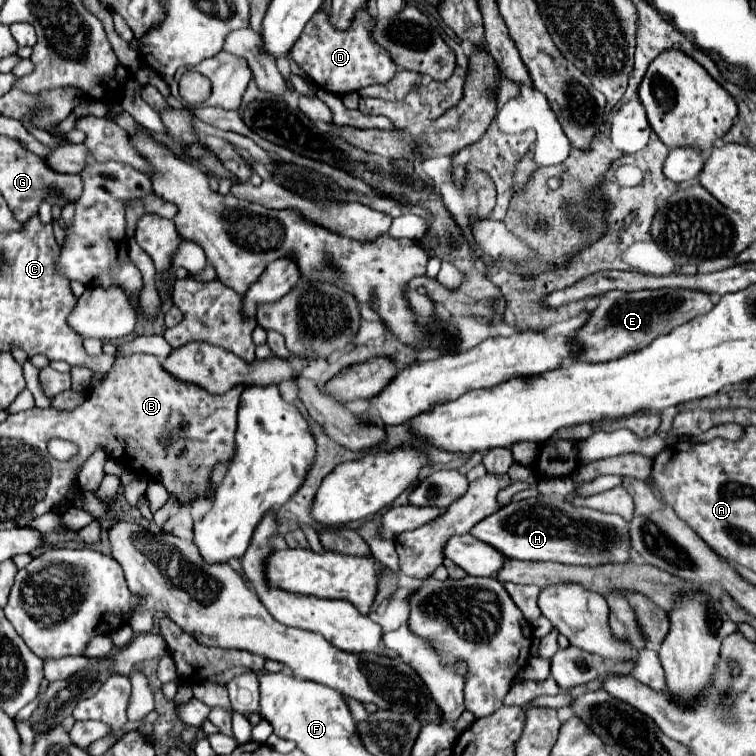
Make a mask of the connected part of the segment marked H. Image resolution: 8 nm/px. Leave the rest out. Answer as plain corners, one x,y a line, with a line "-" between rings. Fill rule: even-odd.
538,495
534,499
510,503
472,527
472,535
496,547
510,559
520,561
556,561
564,565
606,565
628,563
630,559
630,523
620,515
600,513
596,509
574,507
564,499

